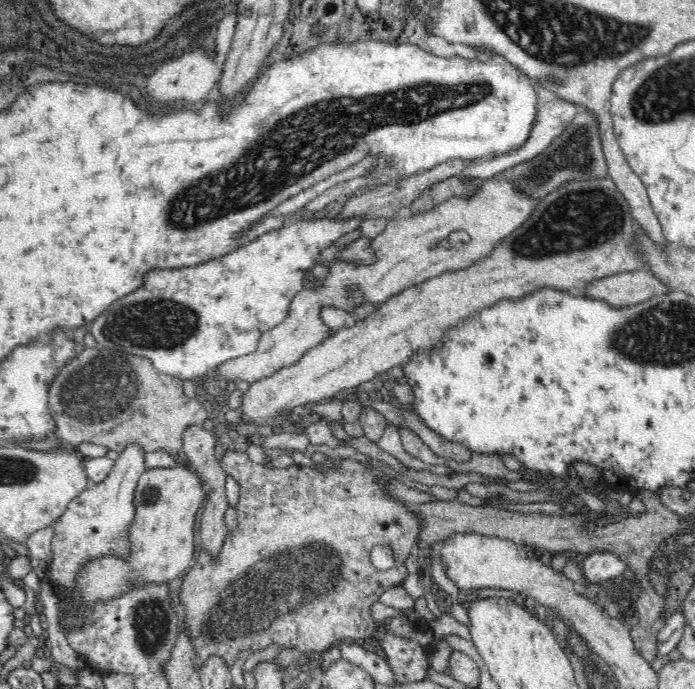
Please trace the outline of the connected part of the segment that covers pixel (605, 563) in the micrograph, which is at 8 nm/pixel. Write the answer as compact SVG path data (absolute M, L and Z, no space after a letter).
M592 552L579 566L586 577L586 583L598 585L605 579L619 578L628 573L627 564L616 553Z

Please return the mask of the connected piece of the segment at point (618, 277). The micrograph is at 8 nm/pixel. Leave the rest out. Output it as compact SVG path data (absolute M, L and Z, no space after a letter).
M640 268L592 281L586 285L584 295L594 300L605 300L612 308L620 308L632 307L632 304L640 304L652 296L668 292L669 288L651 270Z

